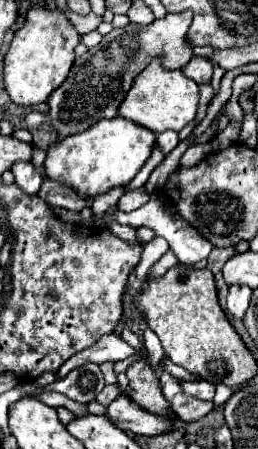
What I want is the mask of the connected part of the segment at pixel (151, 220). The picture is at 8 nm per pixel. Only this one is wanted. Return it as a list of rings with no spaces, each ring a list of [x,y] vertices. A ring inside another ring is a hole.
[[[150,196],[150,200],[148,200],[142,208],[138,208],[138,210],[134,210],[134,212],[130,212],[130,214],[116,212],[116,220],[118,220],[120,224],[128,224],[128,226],[136,226],[136,228],[138,228],[138,226],[146,226],[146,228],[154,230],[156,236],[164,238],[164,240],[170,244],[170,250],[176,254],[178,264],[182,264],[182,266],[192,266],[192,264],[196,264],[198,260],[208,258],[208,254],[210,254],[210,250],[212,250],[212,244],[210,244],[208,240],[204,240],[202,234],[200,234],[192,224],[188,224],[188,220],[184,220],[184,218],[176,212],[176,206],[174,206],[174,204],[162,202],[162,200],[158,200],[156,196]]]

